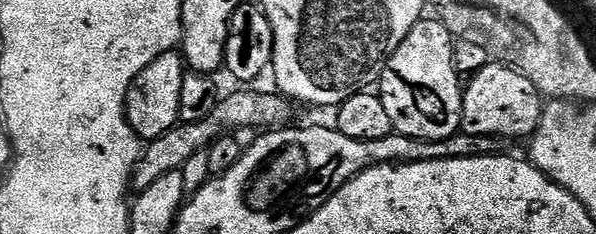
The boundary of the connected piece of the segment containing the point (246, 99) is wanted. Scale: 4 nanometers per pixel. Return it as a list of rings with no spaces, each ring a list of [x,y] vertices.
[[[240,88],[237,94],[225,93],[214,108],[214,112],[210,112],[210,116],[206,116],[206,120],[180,122],[170,132],[151,139],[143,147],[136,170],[132,173],[131,189],[136,192],[145,190],[150,188],[150,184],[154,184],[154,180],[158,180],[175,170],[181,171],[195,153],[202,150],[207,151],[209,146],[221,136],[222,132],[239,132],[247,126],[280,128],[289,121],[287,118],[291,116],[292,109],[294,109],[293,103],[289,99],[276,92],[271,92],[272,94],[251,94],[248,90],[251,89]]]

